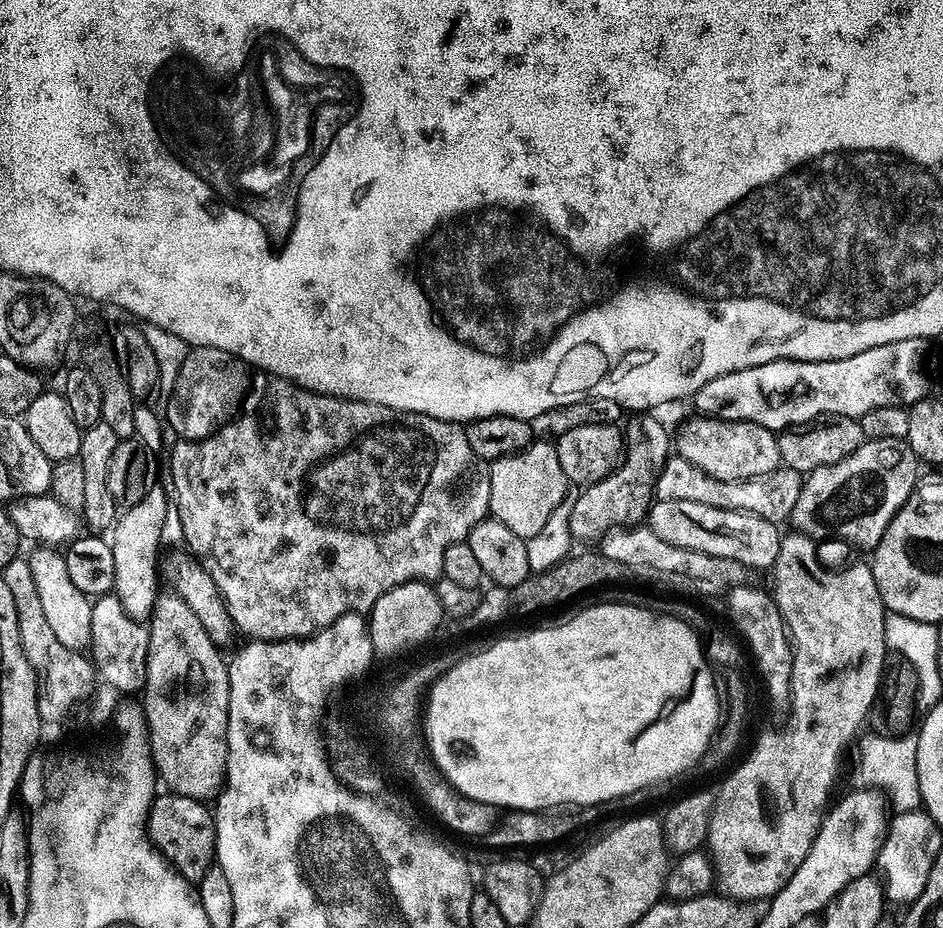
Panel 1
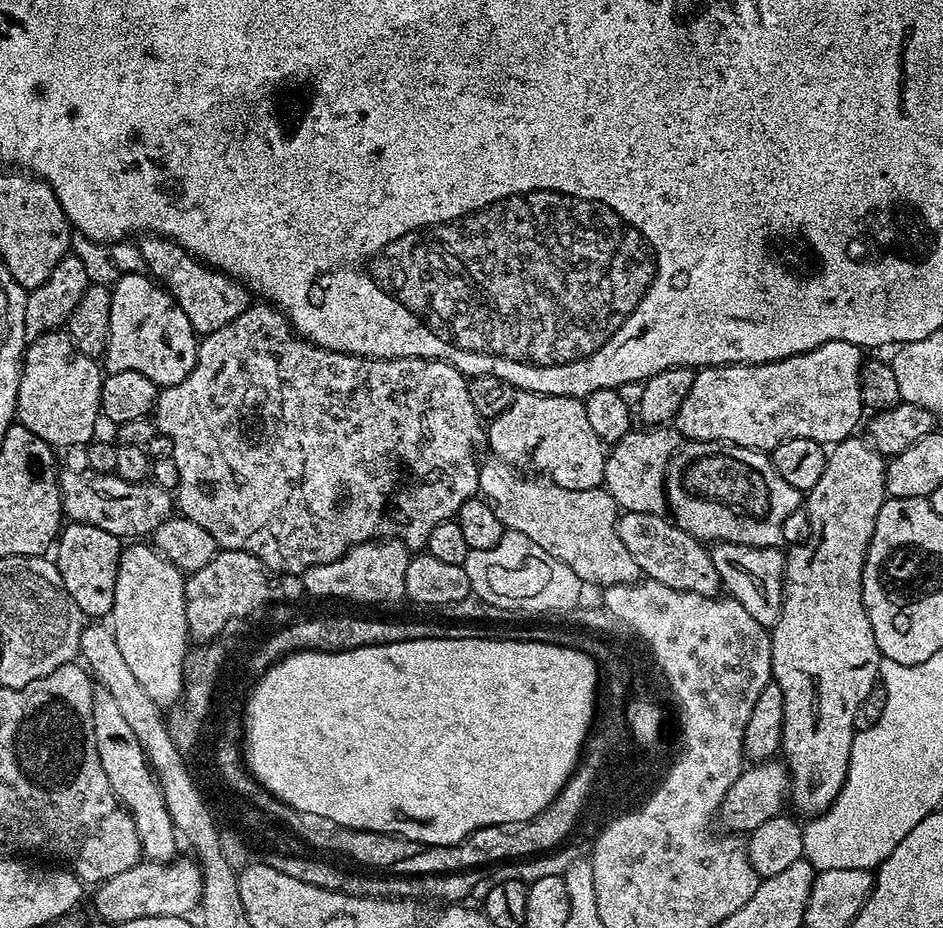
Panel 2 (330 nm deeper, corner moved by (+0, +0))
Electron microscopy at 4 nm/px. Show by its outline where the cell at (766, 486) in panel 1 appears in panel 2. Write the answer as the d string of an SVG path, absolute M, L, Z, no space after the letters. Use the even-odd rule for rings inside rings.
M648 426L640 431L644 432L639 430L628 432L619 442L611 445L610 451L604 457L603 487L614 498L617 509L659 516L666 508L664 479L668 476L668 463L672 461L672 455L680 448L682 437L672 426Z

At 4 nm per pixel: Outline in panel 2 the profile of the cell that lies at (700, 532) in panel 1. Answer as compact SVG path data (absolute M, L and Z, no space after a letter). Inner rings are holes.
M713 543L710 548L712 561L720 575L720 583L731 599L746 606L747 612L763 626L771 630L780 617L784 601L785 553L779 547L755 548L741 544Z

